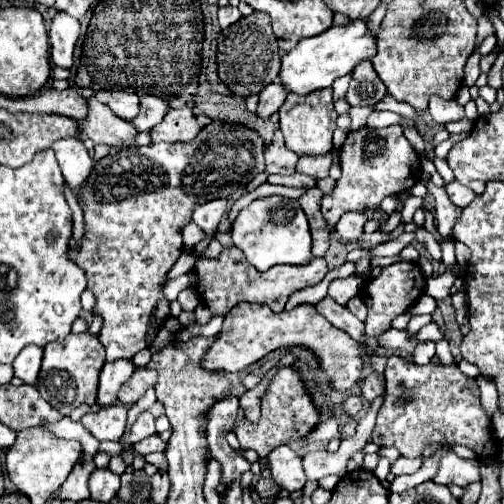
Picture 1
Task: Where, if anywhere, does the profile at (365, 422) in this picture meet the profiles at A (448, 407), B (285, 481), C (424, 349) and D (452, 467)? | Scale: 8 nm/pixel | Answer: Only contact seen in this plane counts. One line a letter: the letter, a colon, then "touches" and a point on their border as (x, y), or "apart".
A: touches (377, 417)
B: touches (303, 469)
C: apart
D: apart

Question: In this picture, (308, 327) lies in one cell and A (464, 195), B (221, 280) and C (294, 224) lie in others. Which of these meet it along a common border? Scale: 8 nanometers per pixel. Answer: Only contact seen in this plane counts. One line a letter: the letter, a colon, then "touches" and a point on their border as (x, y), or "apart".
A: apart
B: touches (255, 302)
C: apart

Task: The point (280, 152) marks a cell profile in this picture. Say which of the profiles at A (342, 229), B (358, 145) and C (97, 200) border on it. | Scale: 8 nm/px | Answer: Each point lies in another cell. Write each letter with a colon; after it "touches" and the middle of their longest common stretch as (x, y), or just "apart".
A: apart
B: apart
C: touches (259, 173)

